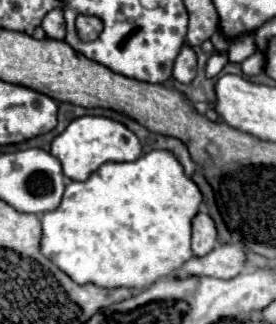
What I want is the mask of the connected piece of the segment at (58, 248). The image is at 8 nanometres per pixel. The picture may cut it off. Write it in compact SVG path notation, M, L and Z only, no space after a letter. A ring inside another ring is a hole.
M153 150L133 162L107 162L107 164L99 166L95 172L91 172L91 176L87 180L81 180L81 182L69 180L67 182L59 208L53 212L45 212L41 218L39 250L45 258L49 258L53 264L57 264L59 270L63 270L77 284L95 284L99 288L147 288L155 280L171 274L171 270L177 270L179 266L183 266L183 262L187 262L187 258L193 256L191 254L191 214L195 214L195 210L199 210L201 200L203 198L201 198L201 192L195 186L195 182L183 174L183 166L179 166L179 162L175 162L175 156L167 154L167 150Z

